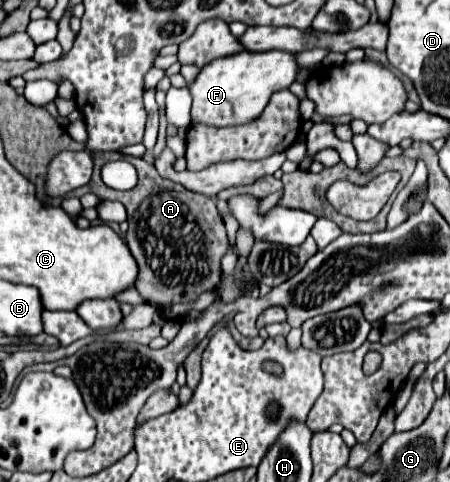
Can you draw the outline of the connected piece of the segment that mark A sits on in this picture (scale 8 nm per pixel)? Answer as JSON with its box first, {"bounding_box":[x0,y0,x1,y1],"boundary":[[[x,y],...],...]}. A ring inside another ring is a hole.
{"bounding_box":[72,151,228,307],"boundary":[[[118,151],[94,153],[92,179],[72,195],[82,195],[88,191],[102,201],[120,201],[126,207],[130,223],[126,243],[140,271],[140,279],[136,279],[134,287],[148,303],[162,307],[166,303],[192,301],[202,291],[208,291],[220,283],[220,259],[228,251],[228,235],[224,221],[210,197],[188,191],[186,187],[180,187],[180,183],[160,177],[154,165],[146,163],[144,159],[126,157]],[[118,159],[130,161],[138,171],[138,185],[130,191],[108,189],[100,179],[102,165]]]}

